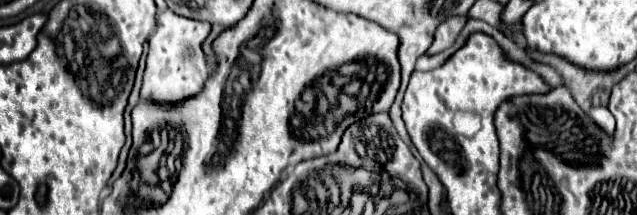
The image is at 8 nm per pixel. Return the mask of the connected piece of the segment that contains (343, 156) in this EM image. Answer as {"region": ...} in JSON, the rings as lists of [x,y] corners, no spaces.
{"region":[[[349,129],[345,131],[341,138],[341,142],[337,148],[336,157],[333,159],[333,164],[339,163],[341,160],[342,164],[349,164],[355,168],[362,167],[363,158],[358,155],[355,150],[353,141],[349,141]]]}

